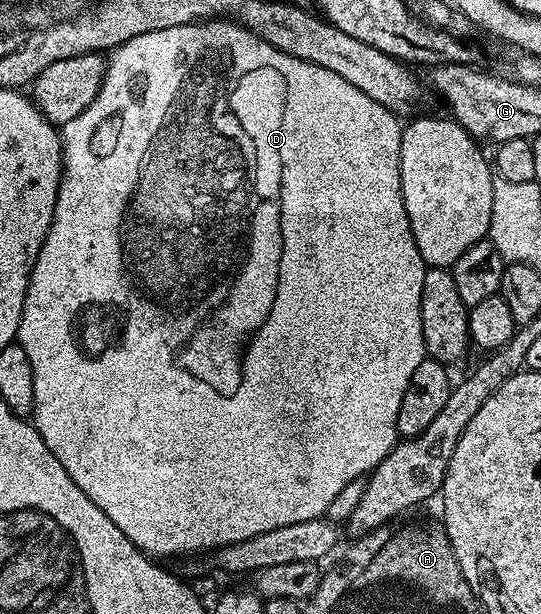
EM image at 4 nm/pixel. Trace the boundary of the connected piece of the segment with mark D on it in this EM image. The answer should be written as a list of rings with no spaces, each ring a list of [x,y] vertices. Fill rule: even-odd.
[[[220,18],[220,19],[218,19],[218,20],[204,20],[204,21],[202,21],[202,22],[200,22],[200,23],[197,23],[197,24],[186,24],[186,25],[185,25],[185,26],[169,26],[169,30],[153,30],[153,31],[152,31],[152,32],[150,32],[150,33],[149,33],[149,34],[141,34],[141,35],[140,35],[140,36],[138,36],[138,37],[137,37],[137,38],[129,38],[129,42],[125,42],[125,43],[124,43],[124,44],[122,44],[122,45],[121,45],[121,47],[120,47],[120,48],[117,48],[117,49],[114,49],[114,51],[112,51],[112,52],[111,52],[111,53],[110,53],[110,55],[108,55],[108,56],[107,56],[107,57],[106,57],[106,61],[107,61],[107,69],[106,69],[106,70],[105,70],[105,74],[104,74],[104,75],[103,75],[103,81],[102,81],[102,82],[101,82],[101,90],[100,90],[100,91],[99,91],[99,93],[98,93],[98,94],[97,94],[97,98],[93,98],[93,102],[92,102],[92,103],[91,103],[91,104],[90,104],[90,105],[89,105],[89,106],[88,106],[88,108],[87,108],[87,109],[85,109],[85,111],[84,111],[84,112],[82,112],[82,113],[81,113],[81,114],[77,114],[77,118],[73,118],[73,122],[69,122],[69,123],[68,123],[68,124],[64,124],[64,125],[62,125],[62,128],[61,128],[61,139],[62,139],[62,142],[63,142],[63,174],[62,174],[62,176],[60,176],[60,177],[59,177],[59,193],[58,193],[58,194],[57,194],[57,202],[56,202],[56,203],[55,203],[55,209],[54,209],[54,210],[53,210],[53,222],[52,222],[52,223],[51,223],[51,225],[50,225],[50,226],[49,226],[49,234],[48,234],[48,235],[47,235],[47,237],[46,237],[46,238],[45,238],[45,242],[44,242],[44,243],[43,243],[43,245],[42,245],[42,246],[41,246],[41,250],[40,250],[40,251],[39,251],[39,253],[38,253],[38,254],[37,254],[37,262],[36,262],[36,263],[35,263],[35,265],[34,265],[34,266],[33,266],[33,270],[32,270],[32,271],[31,271],[31,277],[30,277],[30,278],[29,278],[29,286],[28,286],[28,287],[27,287],[27,293],[26,293],[26,294],[25,294],[25,306],[24,306],[24,307],[23,307],[23,309],[22,309],[22,310],[21,310],[21,322],[20,322],[20,323],[19,323],[19,335],[18,335],[18,337],[17,337],[17,343],[18,343],[18,344],[19,344],[19,345],[20,345],[20,346],[21,346],[21,350],[25,350],[25,354],[26,354],[26,355],[27,355],[27,356],[28,356],[28,357],[29,357],[29,366],[33,366],[33,398],[34,398],[34,399],[35,399],[35,411],[34,411],[34,413],[33,413],[33,423],[34,423],[34,425],[35,425],[35,429],[37,429],[37,430],[38,430],[38,432],[39,432],[39,433],[40,433],[40,434],[41,434],[41,438],[42,438],[42,439],[43,439],[43,441],[44,441],[44,442],[45,442],[45,446],[49,446],[49,450],[50,450],[50,451],[51,451],[51,453],[52,453],[52,454],[53,454],[53,458],[57,458],[57,462],[61,462],[61,466],[65,466],[65,474],[69,474],[69,478],[73,478],[73,482],[77,482],[77,486],[81,486],[81,490],[85,490],[85,494],[89,494],[89,498],[90,498],[90,499],[91,499],[91,501],[93,501],[93,503],[94,503],[94,504],[96,504],[96,505],[97,505],[97,506],[101,506],[101,510],[102,510],[102,511],[103,511],[103,513],[104,513],[104,514],[105,514],[105,515],[107,515],[107,517],[108,517],[108,518],[109,518],[109,522],[113,522],[113,526],[117,526],[117,530],[121,530],[121,534],[125,534],[125,538],[129,538],[129,542],[133,542],[133,543],[134,543],[134,544],[136,544],[136,546],[137,546],[137,547],[139,547],[139,548],[140,548],[140,550],[141,550],[141,551],[143,551],[143,552],[144,552],[144,554],[146,554],[146,555],[148,555],[148,556],[150,556],[150,557],[152,557],[152,558],[163,558],[163,557],[159,557],[159,556],[179,556],[179,557],[178,557],[178,558],[183,558],[183,557],[186,557],[186,556],[187,556],[187,555],[188,555],[188,554],[207,554],[207,553],[210,553],[210,552],[211,552],[211,551],[212,551],[212,550],[214,550],[214,549],[216,549],[216,548],[224,548],[224,547],[225,547],[225,546],[229,546],[229,545],[230,545],[230,544],[232,544],[232,543],[233,543],[233,542],[245,542],[245,538],[253,538],[253,537],[254,537],[254,536],[256,536],[256,535],[257,535],[257,534],[265,534],[265,530],[277,530],[277,526],[293,526],[293,522],[309,522],[309,521],[310,521],[310,520],[318,520],[318,519],[320,519],[320,517],[322,517],[322,516],[323,516],[323,515],[324,515],[324,513],[326,513],[326,510],[327,510],[327,507],[328,507],[328,506],[329,506],[329,502],[333,502],[333,498],[337,498],[337,493],[338,493],[338,492],[339,492],[339,491],[341,491],[341,489],[342,489],[342,488],[344,488],[344,486],[349,486],[349,482],[353,482],[353,481],[354,481],[354,480],[358,480],[358,479],[360,479],[360,478],[363,478],[363,477],[366,477],[366,476],[367,476],[367,475],[368,475],[368,474],[369,474],[369,473],[370,473],[370,472],[372,472],[372,471],[373,471],[373,469],[375,469],[375,467],[377,467],[377,466],[378,466],[378,464],[379,464],[379,463],[380,463],[380,462],[381,462],[381,461],[382,461],[382,460],[383,460],[383,459],[385,459],[385,457],[387,457],[387,456],[388,456],[388,455],[389,455],[389,453],[390,453],[390,452],[392,452],[392,451],[393,451],[393,450],[394,450],[394,448],[395,448],[395,446],[396,446],[396,443],[397,443],[397,429],[396,429],[396,427],[395,427],[395,414],[396,414],[396,413],[397,413],[397,412],[399,412],[399,411],[400,411],[400,410],[401,410],[401,398],[402,398],[402,397],[403,397],[403,396],[402,396],[402,394],[401,394],[401,393],[400,393],[400,392],[387,392],[387,348],[379,348],[379,326],[381,326],[381,328],[423,328],[423,323],[422,323],[422,322],[421,322],[421,294],[422,294],[422,293],[423,293],[423,283],[424,283],[424,282],[425,282],[425,274],[426,274],[426,273],[427,273],[427,270],[428,270],[428,266],[427,266],[427,264],[426,264],[426,263],[425,263],[425,262],[424,262],[424,261],[423,261],[423,260],[422,260],[422,258],[421,258],[421,253],[420,253],[420,251],[419,251],[419,250],[417,250],[417,243],[416,243],[416,242],[415,242],[415,241],[414,241],[414,236],[413,236],[413,230],[412,230],[412,229],[411,229],[411,226],[410,226],[410,220],[409,220],[409,218],[408,218],[408,217],[407,217],[407,216],[406,216],[406,210],[405,210],[405,202],[404,202],[404,201],[403,201],[403,198],[402,198],[402,184],[401,184],[401,166],[400,166],[400,165],[399,165],[399,159],[400,159],[400,158],[401,158],[401,142],[402,142],[402,134],[403,134],[403,130],[404,130],[404,125],[403,125],[403,124],[402,124],[402,123],[401,123],[401,120],[400,120],[400,117],[398,117],[398,116],[396,116],[396,115],[395,115],[395,113],[394,113],[394,112],[390,112],[390,110],[388,110],[388,109],[387,109],[387,108],[386,108],[386,107],[385,107],[385,106],[381,106],[381,102],[373,102],[373,98],[369,98],[369,94],[361,94],[361,90],[357,90],[357,86],[353,86],[353,82],[345,82],[345,78],[341,78],[341,74],[333,74],[333,70],[325,70],[325,66],[317,66],[317,65],[316,65],[316,64],[314,64],[314,63],[313,63],[313,62],[305,62],[305,61],[304,61],[304,60],[302,60],[302,59],[301,59],[301,58],[297,58],[297,57],[296,57],[296,56],[291,56],[291,55],[289,55],[289,53],[288,53],[288,52],[280,52],[280,51],[279,51],[279,49],[278,49],[278,48],[275,48],[275,47],[273,47],[273,45],[271,45],[271,44],[266,44],[266,42],[264,42],[264,40],[260,40],[260,39],[259,39],[259,37],[258,37],[258,36],[254,36],[254,34],[253,34],[253,33],[252,33],[252,32],[251,32],[251,31],[250,31],[250,30],[249,30],[249,29],[248,29],[248,28],[244,28],[244,27],[243,27],[243,25],[242,25],[242,24],[236,24],[236,23],[235,23],[235,21],[234,21],[234,20],[224,20],[224,19],[222,19],[222,18]],[[323,324],[331,324],[331,328],[327,328],[327,336],[331,336],[331,340],[323,340]],[[307,344],[311,344],[311,348],[315,348],[315,344],[319,344],[319,356],[315,356],[315,352],[307,352]]]

